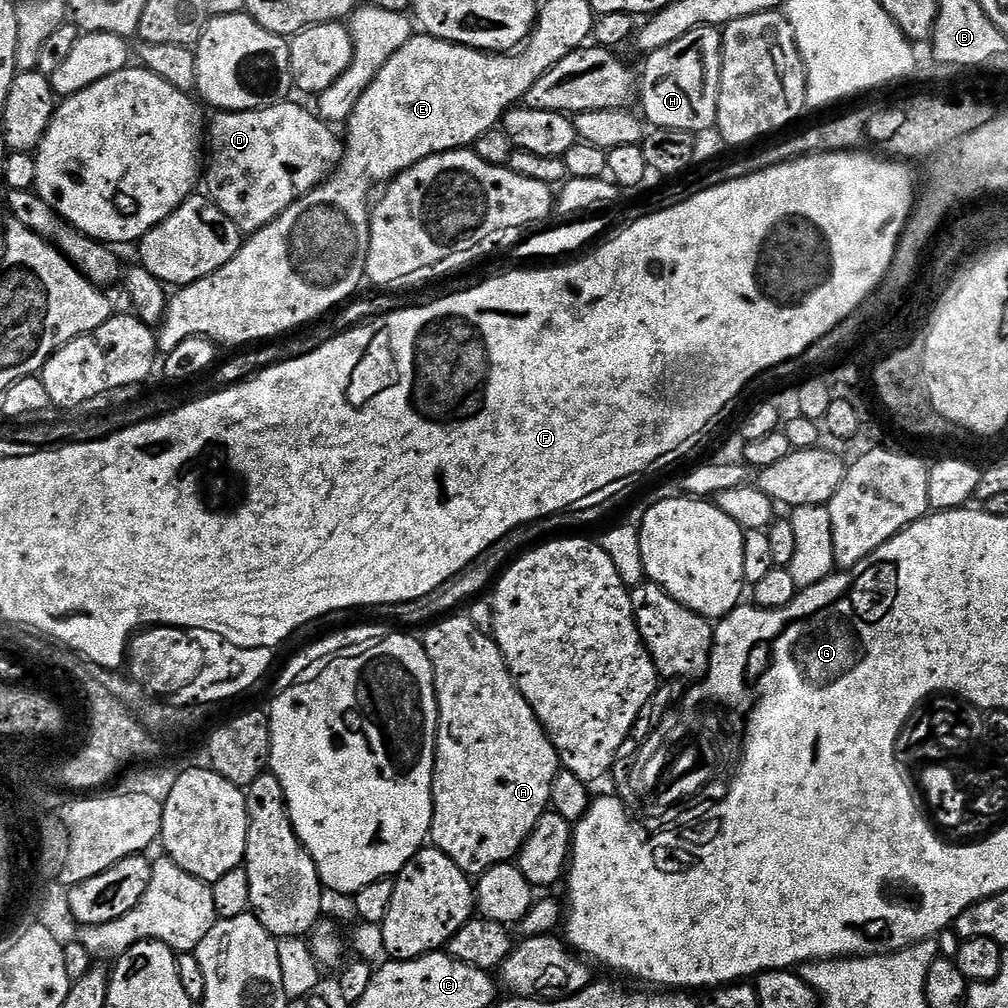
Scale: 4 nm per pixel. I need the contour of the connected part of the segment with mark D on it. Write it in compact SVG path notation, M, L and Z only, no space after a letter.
M292 103L275 104L249 112L220 110L207 125L210 151L206 156L206 195L216 203L218 210L222 210L222 214L226 214L226 218L230 218L230 222L234 222L234 226L240 228L241 233L251 234L274 222L274 218L282 215L295 200L310 194L333 175L344 157L341 137L336 137L337 129L321 120L311 107L303 108Z

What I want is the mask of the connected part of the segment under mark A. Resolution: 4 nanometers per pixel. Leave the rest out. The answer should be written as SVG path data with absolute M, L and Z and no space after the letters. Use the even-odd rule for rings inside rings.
M452 614L447 618L437 619L425 632L428 633L422 636L422 643L432 663L432 673L436 683L436 705L438 706L436 761L432 775L432 831L430 840L439 852L451 858L454 866L458 866L468 873L469 877L478 878L486 870L490 870L499 864L515 861L519 857L520 847L526 842L526 838L534 830L534 826L538 826L538 818L542 818L542 814L549 811L552 803L554 778L561 772L562 765L556 747L550 742L550 738L544 732L544 727L538 722L530 702L526 702L526 698L522 698L518 686L513 682L510 670L504 661L504 655L500 652L500 648L496 645L492 636L482 634L478 627L474 626L468 620L467 615L464 614Z

